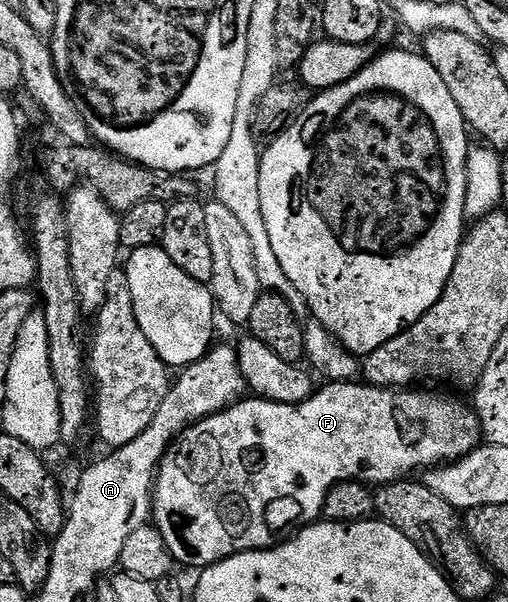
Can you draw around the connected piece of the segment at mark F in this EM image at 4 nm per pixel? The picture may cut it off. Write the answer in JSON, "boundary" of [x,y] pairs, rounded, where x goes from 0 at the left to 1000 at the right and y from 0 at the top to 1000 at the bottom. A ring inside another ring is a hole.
{"boundary":[[[646,635],[640,636],[640,645],[624,643],[614,653],[614,659],[602,668],[593,671],[549,671],[547,668],[531,668],[530,664],[516,664],[510,661],[480,661],[470,668],[457,673],[453,678],[437,679],[429,688],[419,691],[407,691],[398,694],[386,704],[372,704],[366,716],[356,718],[339,734],[337,744],[333,744],[323,762],[315,766],[311,772],[311,782],[307,786],[307,807],[299,819],[299,855],[297,862],[303,865],[303,875],[319,887],[319,894],[327,894],[327,907],[335,907],[335,920],[341,932],[348,939],[372,937],[374,940],[404,945],[411,937],[425,937],[433,930],[453,927],[461,920],[470,917],[518,917],[522,910],[539,910],[545,904],[559,902],[561,897],[571,897],[581,892],[583,885],[593,884],[598,877],[608,877],[614,870],[624,869],[638,855],[638,836],[642,834],[642,821],[659,804],[673,801],[675,797],[715,797],[732,807],[746,807],[752,804],[768,804],[774,797],[793,797],[809,792],[811,784],[821,787],[833,786],[844,777],[858,776],[860,771],[878,771],[892,764],[907,764],[917,754],[925,754],[935,744],[947,743],[949,738],[949,716],[945,713],[945,694],[937,689],[935,676],[911,671],[906,664],[896,664],[890,658],[864,658],[858,651],[827,651],[835,648],[781,648],[776,645],[744,645],[738,638],[726,638],[722,635]]]}

